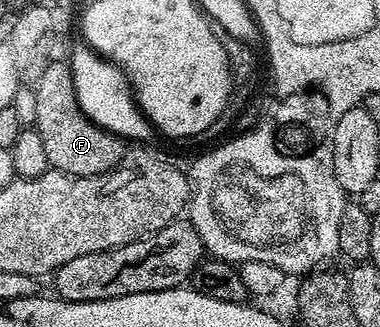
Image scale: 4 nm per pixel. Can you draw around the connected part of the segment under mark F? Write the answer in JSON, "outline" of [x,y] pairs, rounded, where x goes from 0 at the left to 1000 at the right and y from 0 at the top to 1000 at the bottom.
{"outline":[[[134,180],[126,202],[116,202],[116,226],[87,257],[95,294],[95,367],[87,388],[100,394],[105,422],[116,431],[116,462],[126,471],[132,514],[147,526],[174,526],[182,538],[271,538],[308,511],[332,465],[334,443],[318,416],[300,413],[266,391],[253,373],[224,355],[203,309],[200,269],[192,263],[192,226],[182,193],[171,180]]]}

